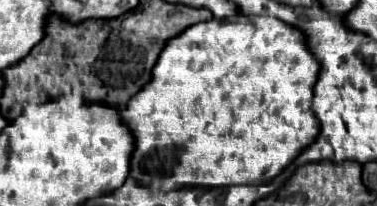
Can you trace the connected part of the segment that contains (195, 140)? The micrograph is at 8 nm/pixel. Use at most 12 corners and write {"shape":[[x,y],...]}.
{"shape":[[272,16],[168,40],[122,110],[152,190],[266,184],[320,60]]}

